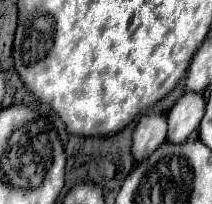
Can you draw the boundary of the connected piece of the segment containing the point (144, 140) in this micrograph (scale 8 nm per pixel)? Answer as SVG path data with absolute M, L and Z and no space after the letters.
M146 114L140 118L134 130L132 156L136 162L146 160L160 144L166 142L166 116L164 114Z

